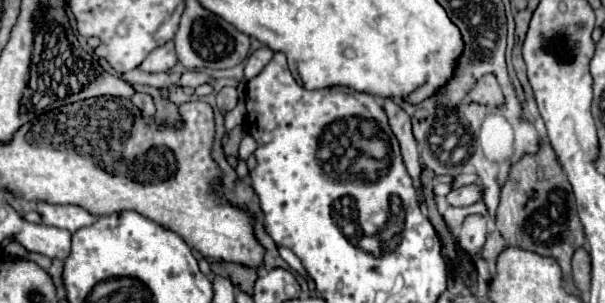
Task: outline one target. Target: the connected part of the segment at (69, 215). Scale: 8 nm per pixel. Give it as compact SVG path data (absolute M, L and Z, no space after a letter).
M38 202L36 212L42 216L42 222L46 226L64 228L70 232L76 232L98 220L96 216L92 216L90 212L86 212L84 208L78 208L78 206L54 206L54 204L46 204L46 202Z

